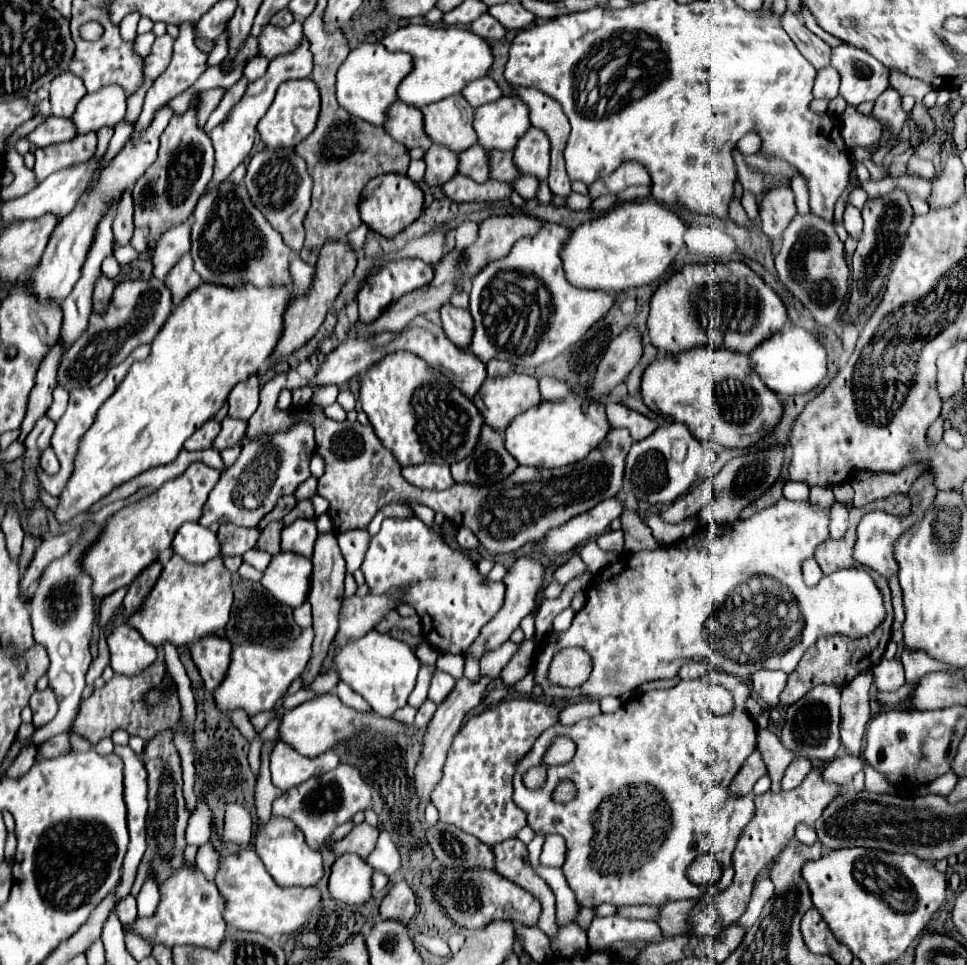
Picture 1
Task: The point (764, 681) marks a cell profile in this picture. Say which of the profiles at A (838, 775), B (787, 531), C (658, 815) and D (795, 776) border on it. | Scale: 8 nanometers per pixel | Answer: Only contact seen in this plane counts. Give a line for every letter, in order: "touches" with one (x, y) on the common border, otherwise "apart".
A: apart
B: touches (768, 669)
C: touches (750, 687)
D: apart

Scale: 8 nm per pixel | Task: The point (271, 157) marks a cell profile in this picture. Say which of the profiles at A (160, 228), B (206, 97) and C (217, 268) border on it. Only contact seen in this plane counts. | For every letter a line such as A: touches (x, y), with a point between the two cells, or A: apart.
A: apart
B: apart
C: touches (265, 216)

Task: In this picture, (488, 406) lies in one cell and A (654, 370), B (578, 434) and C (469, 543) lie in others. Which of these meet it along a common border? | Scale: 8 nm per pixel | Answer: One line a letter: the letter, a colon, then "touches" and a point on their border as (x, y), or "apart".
A: apart
B: touches (521, 412)
C: apart

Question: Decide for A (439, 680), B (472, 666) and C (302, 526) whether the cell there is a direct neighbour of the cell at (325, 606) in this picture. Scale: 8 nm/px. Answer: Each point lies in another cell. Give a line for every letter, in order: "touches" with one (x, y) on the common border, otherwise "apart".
A: apart
B: apart
C: touches (314, 545)

